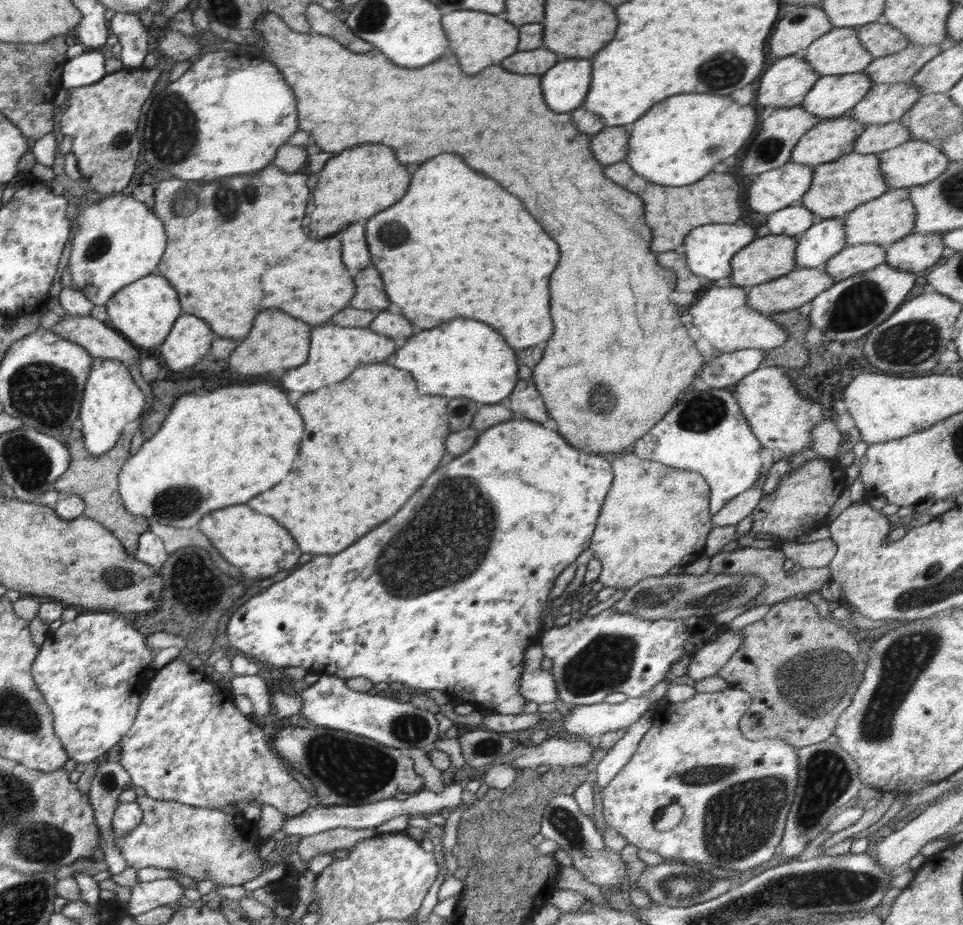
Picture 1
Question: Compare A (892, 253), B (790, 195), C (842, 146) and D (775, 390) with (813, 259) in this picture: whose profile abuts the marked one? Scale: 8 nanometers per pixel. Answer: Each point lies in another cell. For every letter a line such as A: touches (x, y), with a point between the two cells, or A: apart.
A: apart
B: apart
C: apart
D: apart

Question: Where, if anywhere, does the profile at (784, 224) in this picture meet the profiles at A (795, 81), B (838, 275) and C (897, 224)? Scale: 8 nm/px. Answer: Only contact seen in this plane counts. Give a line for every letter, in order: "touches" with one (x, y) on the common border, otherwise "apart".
A: apart
B: apart
C: apart

